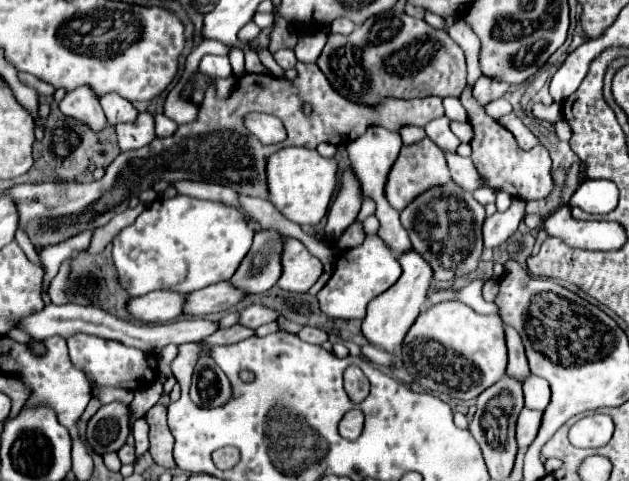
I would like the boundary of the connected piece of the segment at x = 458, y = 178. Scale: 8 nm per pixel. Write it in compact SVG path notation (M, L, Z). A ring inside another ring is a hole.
M446 153L446 161L450 167L452 179L466 191L474 191L480 187L486 187L486 181L482 181L482 175L476 171L472 159L460 157L456 153Z

